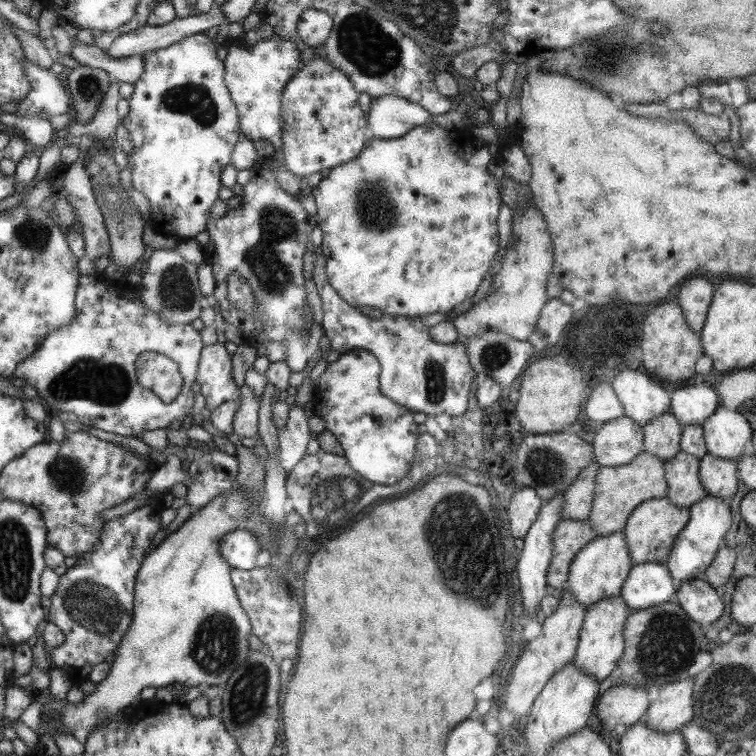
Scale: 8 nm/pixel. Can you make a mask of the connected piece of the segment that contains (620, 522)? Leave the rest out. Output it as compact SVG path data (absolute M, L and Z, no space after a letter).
M639 452L623 466L599 467L595 475L592 508L586 520L597 536L613 535L626 527L627 519L639 504L650 499L663 499L668 490L665 464L657 456Z

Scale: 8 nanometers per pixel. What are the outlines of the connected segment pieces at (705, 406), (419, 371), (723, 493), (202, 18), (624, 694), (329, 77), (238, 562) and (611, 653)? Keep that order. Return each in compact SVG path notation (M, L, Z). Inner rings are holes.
M707 384L675 389L671 395L671 414L681 426L702 425L717 409L715 393Z
M316 253L315 255L315 263L313 265L313 271L311 273L311 282L315 283L315 288L317 289L317 294L321 300L321 309L323 309L323 317L321 321L322 329L324 330L324 336L329 340L329 346L331 349L337 350L339 354L343 354L350 349L365 349L370 351L371 355L373 355L380 365L380 370L378 374L378 390L381 394L384 394L389 400L395 401L397 404L403 406L409 410L409 412L423 412L425 415L433 415L433 414L445 414L449 416L459 416L459 414L463 414L465 412L465 408L467 408L467 396L469 396L469 384L473 382L473 376L475 376L475 371L471 368L471 364L469 364L468 358L465 358L465 346L459 346L457 343L457 348L447 348L445 344L439 343L439 341L435 341L431 339L430 336L430 327L423 325L418 317L405 317L405 316L389 316L382 315L380 318L375 320L375 316L364 316L363 312L359 312L359 308L354 305L346 304L346 301L342 299L335 292L334 287L327 280L327 271L326 271L326 260L323 257L323 253Z
M706 452L699 459L699 480L703 488L707 490L709 497L718 500L730 499L735 495L737 488L737 476L735 476L735 464L725 458L715 458Z
M216 3L207 12L197 16L174 19L163 26L143 26L137 30L117 36L106 50L109 59L142 56L145 52L176 44L183 38L198 35L205 30L225 24L226 17Z
M615 684L601 694L595 708L603 728L613 732L617 724L629 727L638 722L649 703L647 689Z
M321 54L304 66L287 82L282 92L283 134L282 168L295 176L307 178L323 168L338 167L357 159L365 146L365 116L357 106L354 84L330 60Z
M244 529L231 530L219 539L219 554L231 569L253 569L260 550L258 539Z
M620 595L609 596L609 598L599 600L589 604L586 608L586 618L583 619L581 635L578 639L578 648L572 659L573 666L579 668L583 674L595 678L601 682L609 676L615 666L618 666L619 659L625 650L625 638L622 636L623 627L631 610Z

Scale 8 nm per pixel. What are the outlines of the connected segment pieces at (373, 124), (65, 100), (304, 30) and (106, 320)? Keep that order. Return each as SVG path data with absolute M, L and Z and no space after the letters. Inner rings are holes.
M379 96L370 101L367 124L375 139L398 139L430 118L420 104L397 96Z
M29 62L22 63L23 75L30 84L30 92L22 102L19 102L17 113L19 116L59 116L70 112L70 97L66 94L62 83L55 73L43 68L35 67Z
M307 9L300 15L296 32L307 47L318 50L322 44L326 43L332 24L326 12L319 9Z
M102 274L93 278L79 278L79 288L74 297L73 320L67 326L47 332L41 346L30 357L23 359L14 372L15 377L21 378L27 386L35 388L39 401L49 413L73 412L76 420L85 426L138 439L143 431L168 428L173 420L182 422L187 418L193 406L194 393L191 392L191 384L195 381L199 352L202 352L204 345L201 332L193 329L190 324L163 324L159 316L143 307L137 298L138 293L138 289L127 287L122 281L108 282ZM145 351L167 356L177 364L182 385L176 400L163 404L151 390L144 389L137 382L135 359L139 353Z

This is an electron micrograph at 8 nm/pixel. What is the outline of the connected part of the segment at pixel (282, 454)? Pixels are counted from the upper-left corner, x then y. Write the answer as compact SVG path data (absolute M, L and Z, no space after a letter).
M293 404L287 415L285 427L277 430L277 460L286 474L305 454L306 444L310 439L309 433L303 407Z

